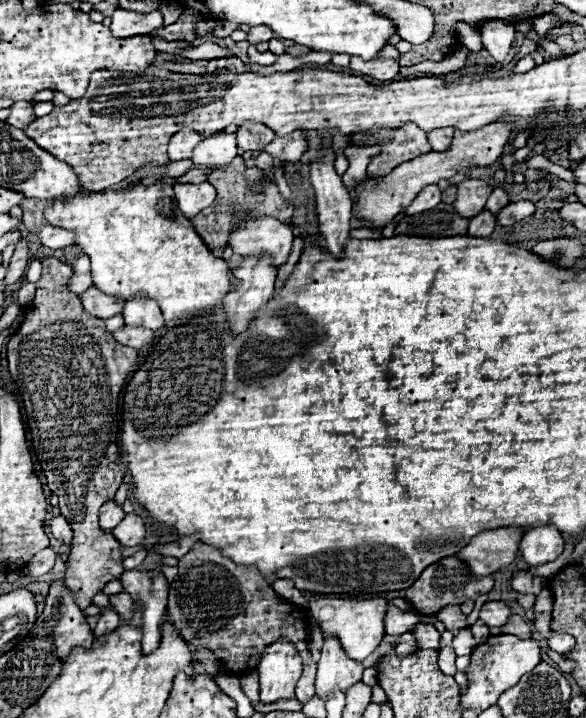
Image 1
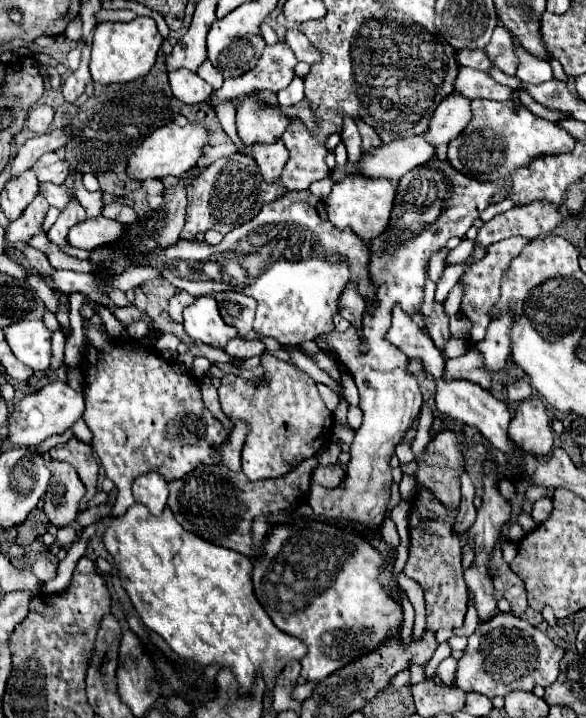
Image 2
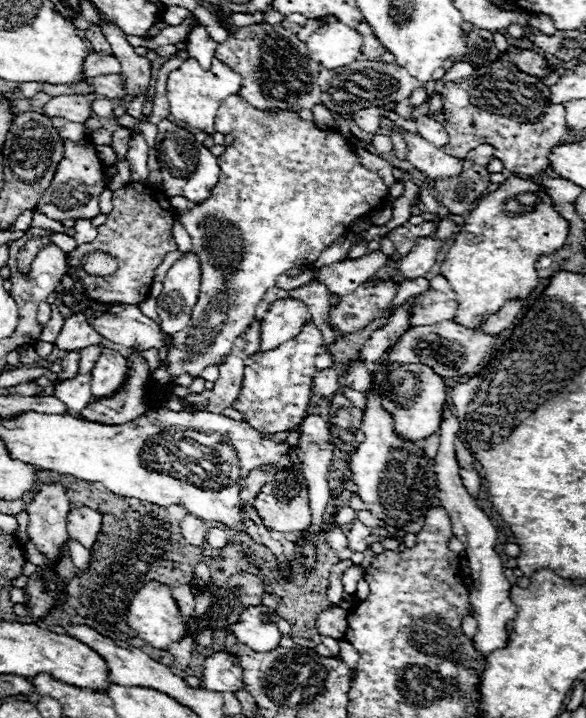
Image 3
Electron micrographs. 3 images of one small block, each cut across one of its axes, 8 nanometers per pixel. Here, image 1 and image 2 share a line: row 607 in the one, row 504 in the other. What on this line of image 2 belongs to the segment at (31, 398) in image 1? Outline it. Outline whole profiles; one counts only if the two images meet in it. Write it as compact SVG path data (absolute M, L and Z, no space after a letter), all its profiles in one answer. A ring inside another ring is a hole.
M72 436L66 444L50 448L50 456L60 462L68 462L76 468L80 480L86 486L86 496L80 502L80 510L86 510L88 502L96 494L96 478L98 478L98 462L94 458L94 452L88 444L80 442L76 436Z

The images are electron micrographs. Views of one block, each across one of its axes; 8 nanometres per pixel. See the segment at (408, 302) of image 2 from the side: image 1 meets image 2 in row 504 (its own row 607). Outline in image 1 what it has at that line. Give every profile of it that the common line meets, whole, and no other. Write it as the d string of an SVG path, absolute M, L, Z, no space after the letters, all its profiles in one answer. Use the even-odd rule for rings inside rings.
M314 596L310 600L312 618L318 620L324 636L336 636L348 658L362 662L370 656L384 638L384 616L388 610L388 602L384 598L372 600L340 600L340 598L322 598Z

